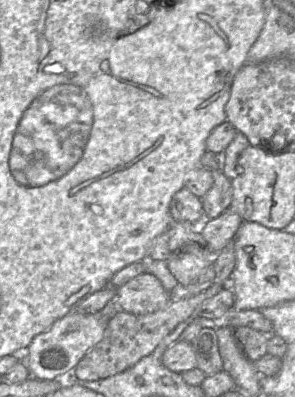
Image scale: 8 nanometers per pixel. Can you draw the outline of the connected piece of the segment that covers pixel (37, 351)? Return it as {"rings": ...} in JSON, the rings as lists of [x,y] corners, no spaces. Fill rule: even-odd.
{"rings":[[[72,311],[57,320],[48,330],[34,337],[27,348],[25,364],[30,377],[38,380],[63,380],[84,355],[103,338],[108,321],[96,314]]]}

